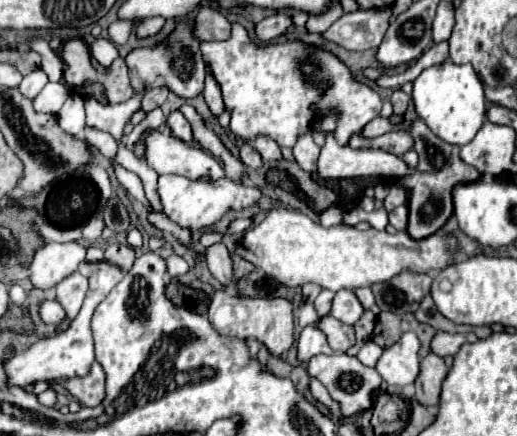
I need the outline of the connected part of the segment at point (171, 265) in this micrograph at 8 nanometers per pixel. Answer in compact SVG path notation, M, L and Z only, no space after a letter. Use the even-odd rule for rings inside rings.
M171 255L165 261L167 261L167 271L169 271L171 277L177 277L177 275L183 275L183 273L189 271L187 261L183 257L179 257L179 255Z

